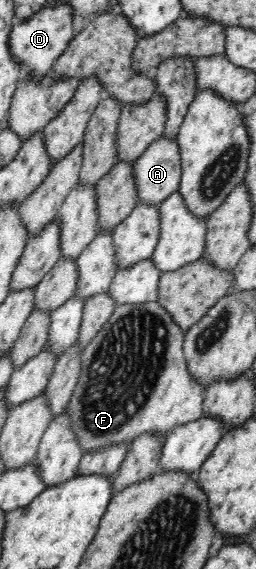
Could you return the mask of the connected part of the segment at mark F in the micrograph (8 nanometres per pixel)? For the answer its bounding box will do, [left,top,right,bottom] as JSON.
[67,301,206,453]

